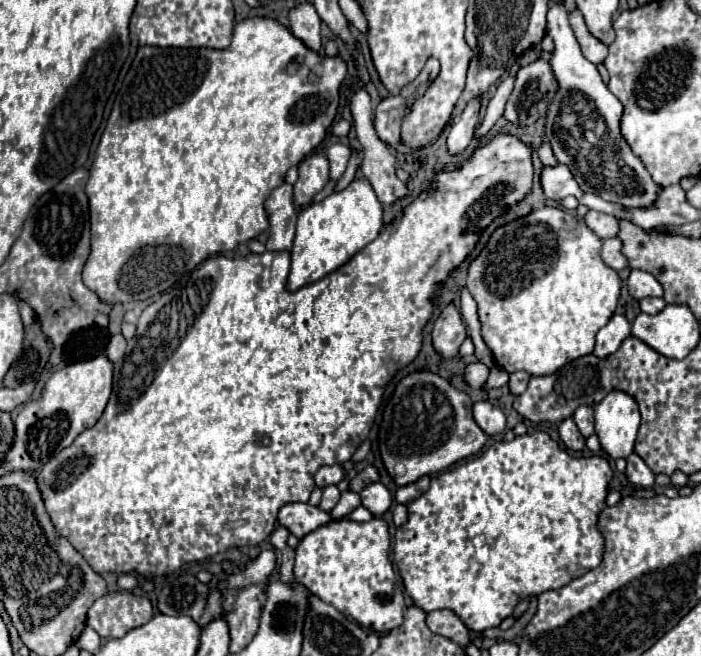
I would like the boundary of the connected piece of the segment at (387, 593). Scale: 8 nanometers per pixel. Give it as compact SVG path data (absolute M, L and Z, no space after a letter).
M347 518L331 520L301 538L295 548L293 574L323 602L351 616L363 628L383 634L401 626L405 608L403 592L395 586L390 550L389 528L383 518L373 518L369 522L353 522Z

